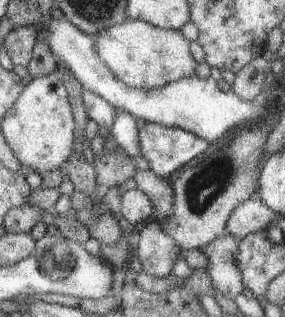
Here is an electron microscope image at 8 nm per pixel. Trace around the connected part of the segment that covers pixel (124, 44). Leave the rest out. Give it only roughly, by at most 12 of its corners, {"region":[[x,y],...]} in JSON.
{"region":[[128,18],[94,38],[104,64],[149,91],[196,76],[180,31]]}

